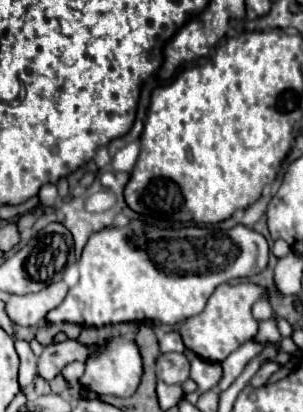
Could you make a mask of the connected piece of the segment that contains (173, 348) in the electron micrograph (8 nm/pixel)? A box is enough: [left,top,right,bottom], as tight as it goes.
[159,330,185,352]

